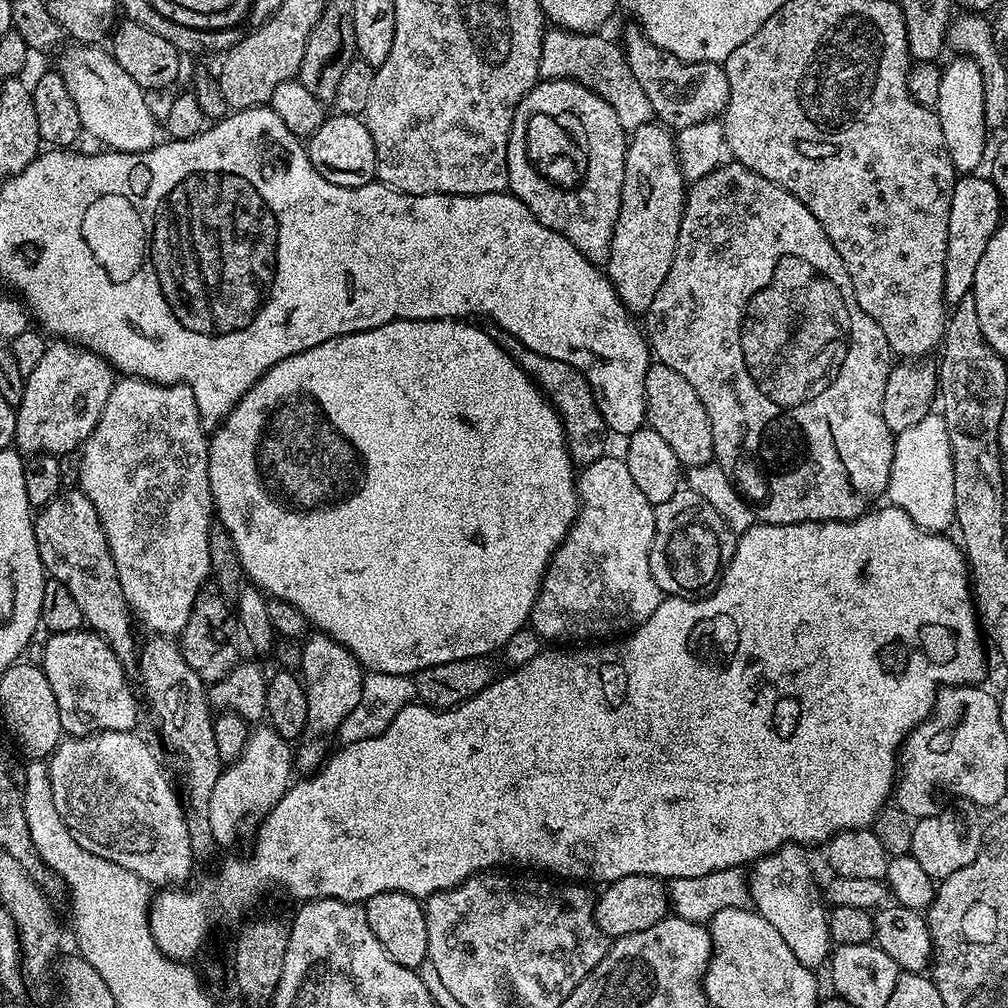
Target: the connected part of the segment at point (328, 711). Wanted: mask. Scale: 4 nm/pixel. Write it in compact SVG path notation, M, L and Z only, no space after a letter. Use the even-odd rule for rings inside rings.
M323 634L312 635L303 641L299 671L308 703L308 727L299 745L301 748L297 747L294 752L295 767L299 771L301 768L304 771L301 773L304 774L311 774L323 765L330 752L323 736L332 736L343 719L358 705L362 698L366 675L365 669L361 668L360 663L350 654L350 650L346 650L346 646Z

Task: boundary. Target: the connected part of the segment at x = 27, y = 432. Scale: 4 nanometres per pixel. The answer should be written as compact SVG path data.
M51 341L45 347L41 361L38 362L37 366L34 366L34 370L31 371L30 375L28 377L25 377L22 402L20 403L16 411L15 438L13 440L13 443L15 444L17 451L26 456L33 456L37 454L59 456L64 453L72 452L76 449L79 449L87 440L88 436L93 432L94 426L97 425L98 418L101 417L102 410L105 409L106 402L109 400L110 390L113 388L115 381L115 371L113 370L111 364L109 364L104 357L99 356L94 352L90 352L88 351L88 349L76 347L69 341Z

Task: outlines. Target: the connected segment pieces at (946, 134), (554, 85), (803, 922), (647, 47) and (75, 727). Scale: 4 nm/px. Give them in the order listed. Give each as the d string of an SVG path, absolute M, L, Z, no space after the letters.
M956 56L947 65L943 65L940 73L938 88L938 102L935 106L936 117L942 126L942 138L946 142L946 150L950 154L952 164L957 173L972 174L984 160L984 111L982 98L984 97L984 79L978 66L967 56Z
M541 79L536 87L524 95L512 119L512 129L508 139L508 188L511 195L517 196L530 210L530 214L534 214L534 218L538 218L538 222L542 222L544 228L561 232L588 261L600 266L607 261L614 226L618 222L618 210L620 209L620 199L622 198L622 182L624 181L625 151L626 133L624 127L618 122L618 114L614 114L612 107L602 98L598 98L598 94L594 94L589 88L576 83L575 80Z
M790 843L764 856L751 865L746 876L746 887L750 904L759 912L778 934L794 950L794 958L802 962L802 966L813 970L829 959L830 937L828 935L828 912L822 892L816 889L812 881L812 872L808 869L808 860L804 857L805 849L801 845Z
M629 24L624 32L624 40L622 39L624 57L630 70L634 70L634 78L638 78L638 86L642 86L646 98L650 98L650 106L659 123L669 129L679 130L719 117L723 113L728 104L730 86L720 64L683 60L674 54L663 52L648 40L639 24Z
M91 630L53 632L47 638L42 669L57 699L63 731L68 736L133 731L137 727L136 696L124 677L126 669L110 645Z

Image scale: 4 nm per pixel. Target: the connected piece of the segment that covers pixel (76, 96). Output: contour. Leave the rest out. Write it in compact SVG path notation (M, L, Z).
M76 44L60 58L57 71L78 109L81 129L117 152L144 152L155 147L156 122L145 98L145 91L101 47Z

